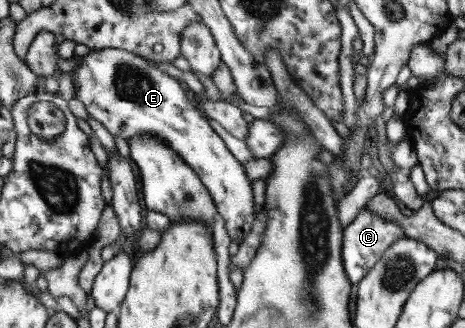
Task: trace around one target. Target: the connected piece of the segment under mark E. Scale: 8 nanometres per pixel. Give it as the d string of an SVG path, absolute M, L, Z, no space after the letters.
M107 48L103 50L91 49L85 57L74 55L73 82L77 90L76 98L80 100L88 114L102 122L111 134L120 136L129 142L130 138L139 135L153 135L168 142L191 165L191 168L199 174L202 184L205 185L214 198L218 213L225 221L225 228L233 240L244 241L253 231L256 222L256 200L254 185L247 170L240 160L229 150L223 137L201 115L201 111L195 107L194 96L191 96L183 86L181 80L171 78L169 74L162 72L149 59L143 58L129 50L122 48Z

